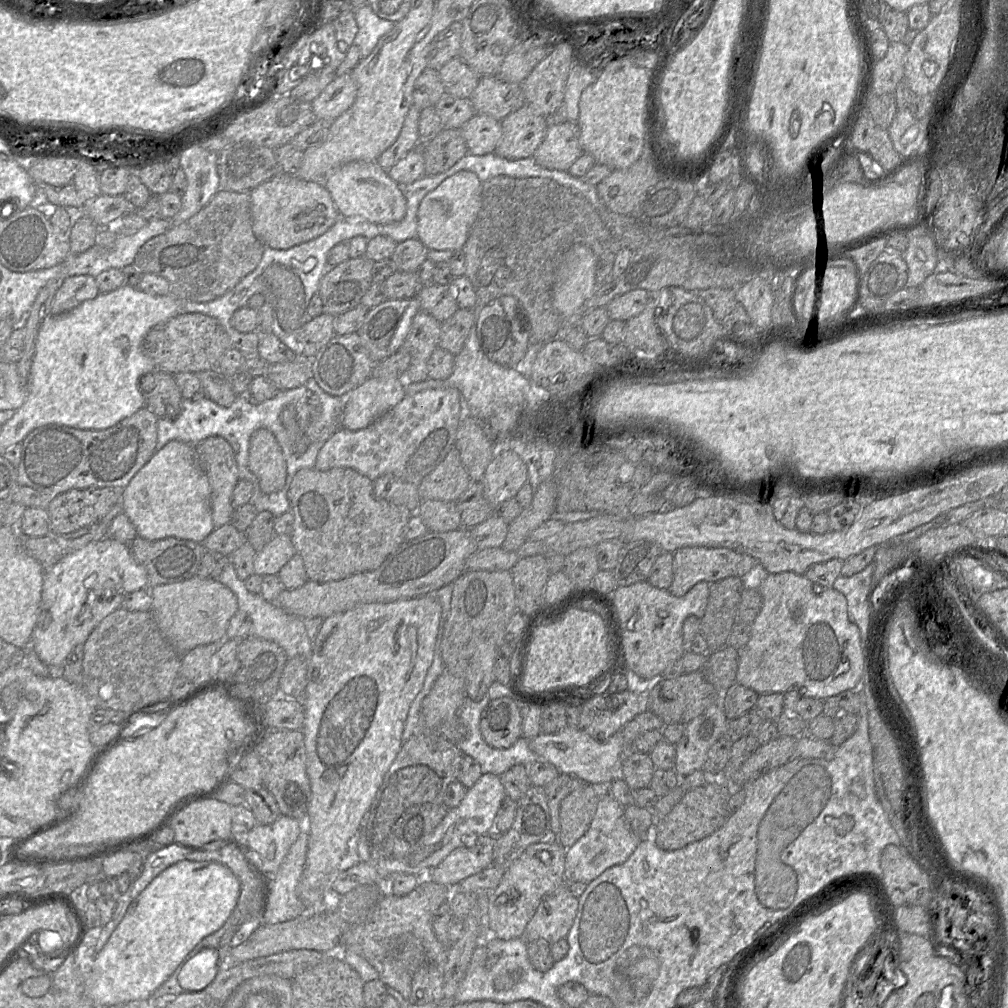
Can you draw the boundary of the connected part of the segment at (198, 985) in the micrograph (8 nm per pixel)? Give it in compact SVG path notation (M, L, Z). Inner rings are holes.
M204 949L185 963L178 976L184 992L198 992L215 979L219 971L219 951Z

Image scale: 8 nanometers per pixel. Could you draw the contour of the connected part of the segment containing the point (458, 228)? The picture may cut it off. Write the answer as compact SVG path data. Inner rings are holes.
M459 171L427 193L417 210L417 239L429 250L462 250L481 207L482 182L472 171Z

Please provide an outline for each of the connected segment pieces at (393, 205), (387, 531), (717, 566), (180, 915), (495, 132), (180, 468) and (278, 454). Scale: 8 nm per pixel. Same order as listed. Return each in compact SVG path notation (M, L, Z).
M352 161L344 164L324 180L340 217L376 224L401 221L406 213L402 187L393 181L377 162Z
M315 468L301 469L295 474L287 497L294 515L290 534L296 552L304 561L310 581L326 583L341 580L353 574L372 571L404 541L404 528L412 512L403 506L377 498L373 481L350 468L333 468L320 471Z
M689 546L673 553L673 581L669 591L675 596L685 595L695 584L700 581L713 583L729 576L740 578L755 578L756 575L763 575L759 569L758 561L752 556L726 547L704 547Z
M185 859L162 871L130 903L122 921L96 955L93 969L86 978L86 993L94 1007L110 1007L150 998L200 941L224 925L236 907L239 896L238 878L219 862Z
M475 113L460 128L468 153L473 155L492 153L502 135L500 122L491 116Z
M170 441L134 475L121 495L122 512L135 526L137 535L150 541L157 541L168 537L189 540L202 544L213 532L211 509L211 487L208 477L199 464L194 445Z
M261 428L252 433L248 467L257 477L263 493L271 494L284 487L287 464L281 447L268 429Z

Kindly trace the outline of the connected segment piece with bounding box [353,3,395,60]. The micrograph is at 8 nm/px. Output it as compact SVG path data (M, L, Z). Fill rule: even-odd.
M367 3L354 9L354 18L358 31L353 44L359 48L361 60L369 56L379 39L389 32L395 23L378 17Z

